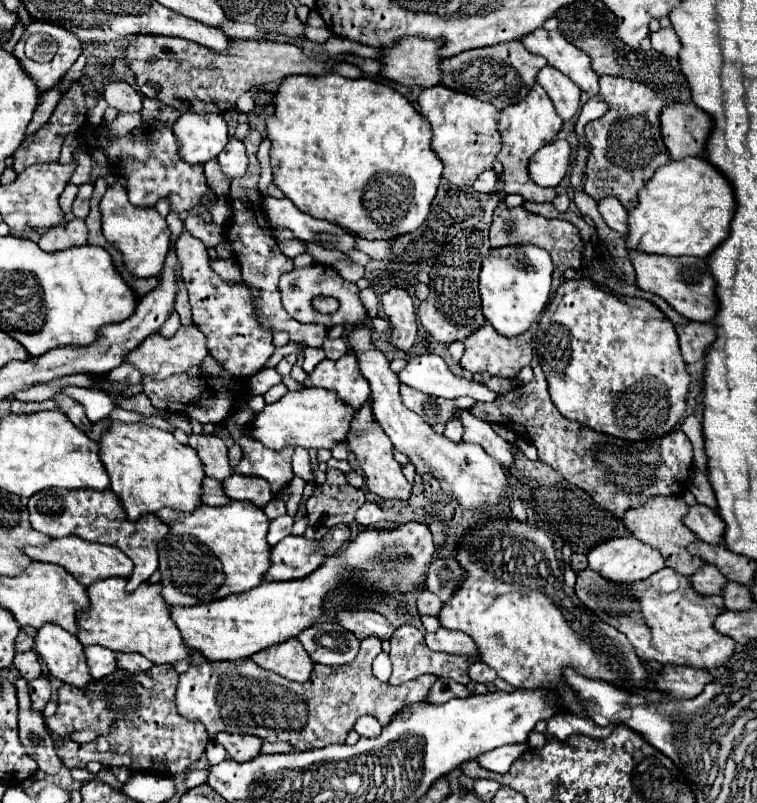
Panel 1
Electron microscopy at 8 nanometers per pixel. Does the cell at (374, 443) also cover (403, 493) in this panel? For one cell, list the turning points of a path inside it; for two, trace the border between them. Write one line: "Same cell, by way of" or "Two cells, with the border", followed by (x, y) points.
Same cell, by way of (384, 471)

